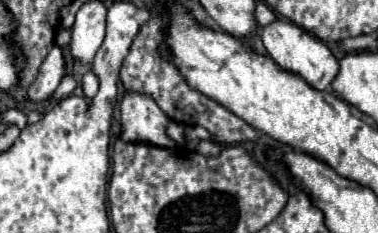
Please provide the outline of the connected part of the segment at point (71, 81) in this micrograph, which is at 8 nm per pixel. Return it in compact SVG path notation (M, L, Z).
M67 75L67 77L61 81L59 89L53 93L53 97L51 97L51 99L63 99L63 97L71 95L75 87L77 87L77 81L75 81L75 77L73 77L73 75Z

